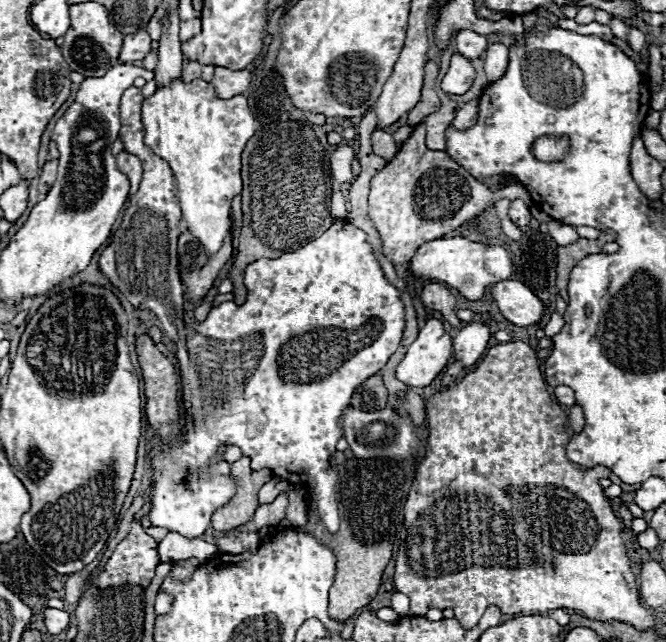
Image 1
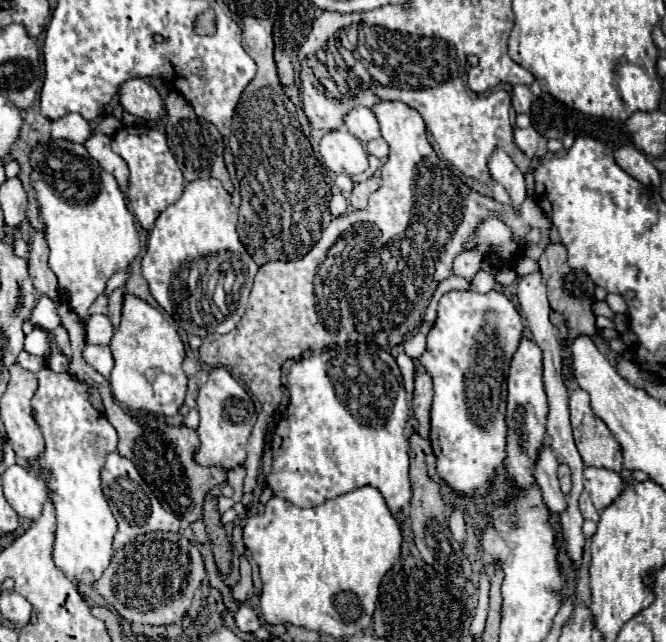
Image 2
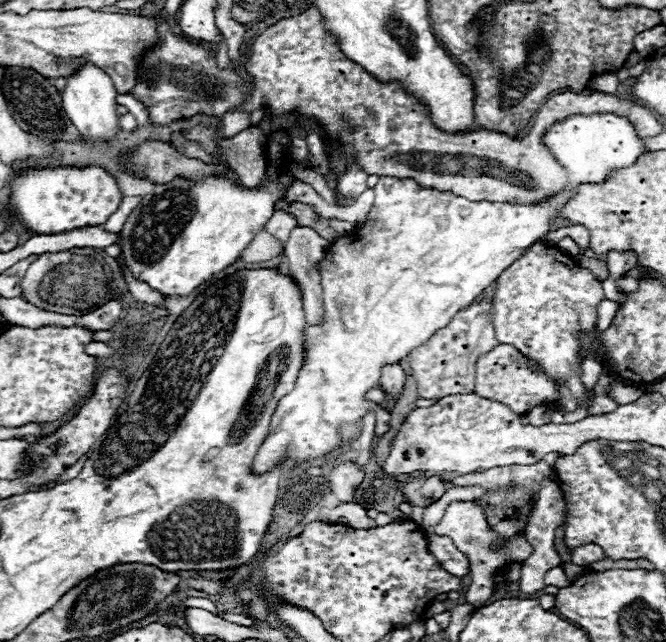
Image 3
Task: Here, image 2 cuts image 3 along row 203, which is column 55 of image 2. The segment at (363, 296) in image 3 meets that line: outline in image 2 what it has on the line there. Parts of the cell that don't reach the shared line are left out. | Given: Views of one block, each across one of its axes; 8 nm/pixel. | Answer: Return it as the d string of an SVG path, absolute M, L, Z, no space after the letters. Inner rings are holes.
M42 368L36 376L38 376L38 390L34 394L32 406L36 410L38 424L46 440L44 456L38 462L50 470L48 486L54 490L54 506L56 506L56 522L58 522L54 564L70 582L92 586L102 576L102 572L110 566L110 560L114 556L112 540L118 530L118 524L100 490L100 470L104 466L108 452L116 450L118 436L112 424L90 404L90 386L86 382L74 380L67 372L57 374L48 368Z

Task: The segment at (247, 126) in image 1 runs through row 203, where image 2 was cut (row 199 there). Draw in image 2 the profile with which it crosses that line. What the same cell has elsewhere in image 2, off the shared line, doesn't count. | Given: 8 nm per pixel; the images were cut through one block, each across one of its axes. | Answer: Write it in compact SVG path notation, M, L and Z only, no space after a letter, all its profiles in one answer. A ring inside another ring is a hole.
M206 178L206 180L194 180L188 182L184 188L182 198L168 206L154 222L154 228L150 230L148 236L148 248L146 248L146 258L142 260L142 274L150 286L152 296L156 298L156 302L176 320L178 326L182 326L188 334L196 334L200 338L204 338L208 334L208 326L210 332L220 332L226 334L230 332L242 318L246 302L248 302L248 294L252 288L252 280L258 272L256 262L246 248L242 246L238 232L236 232L236 224L238 224L238 208L232 204L230 194L222 188L222 184L214 178ZM220 250L230 250L242 256L244 266L246 266L246 280L240 288L240 298L238 304L234 304L234 308L230 308L230 316L212 316L212 308L204 308L202 304L192 304L192 302L174 302L172 300L172 278L178 274L178 270L182 268L182 264L186 260L194 260L200 256L208 256L212 252L220 252Z

